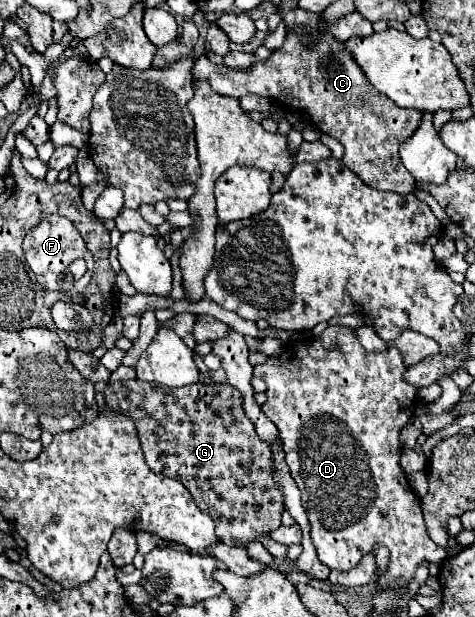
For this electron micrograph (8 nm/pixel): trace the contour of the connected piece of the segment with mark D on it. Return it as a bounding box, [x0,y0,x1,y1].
[254,326,446,588]

